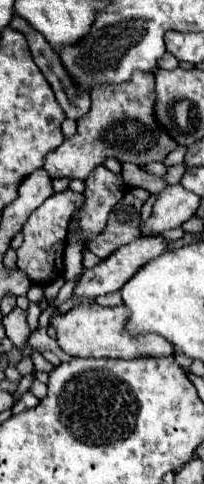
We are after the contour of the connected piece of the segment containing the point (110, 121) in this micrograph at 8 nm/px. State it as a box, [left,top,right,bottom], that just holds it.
[42,70,178,180]

